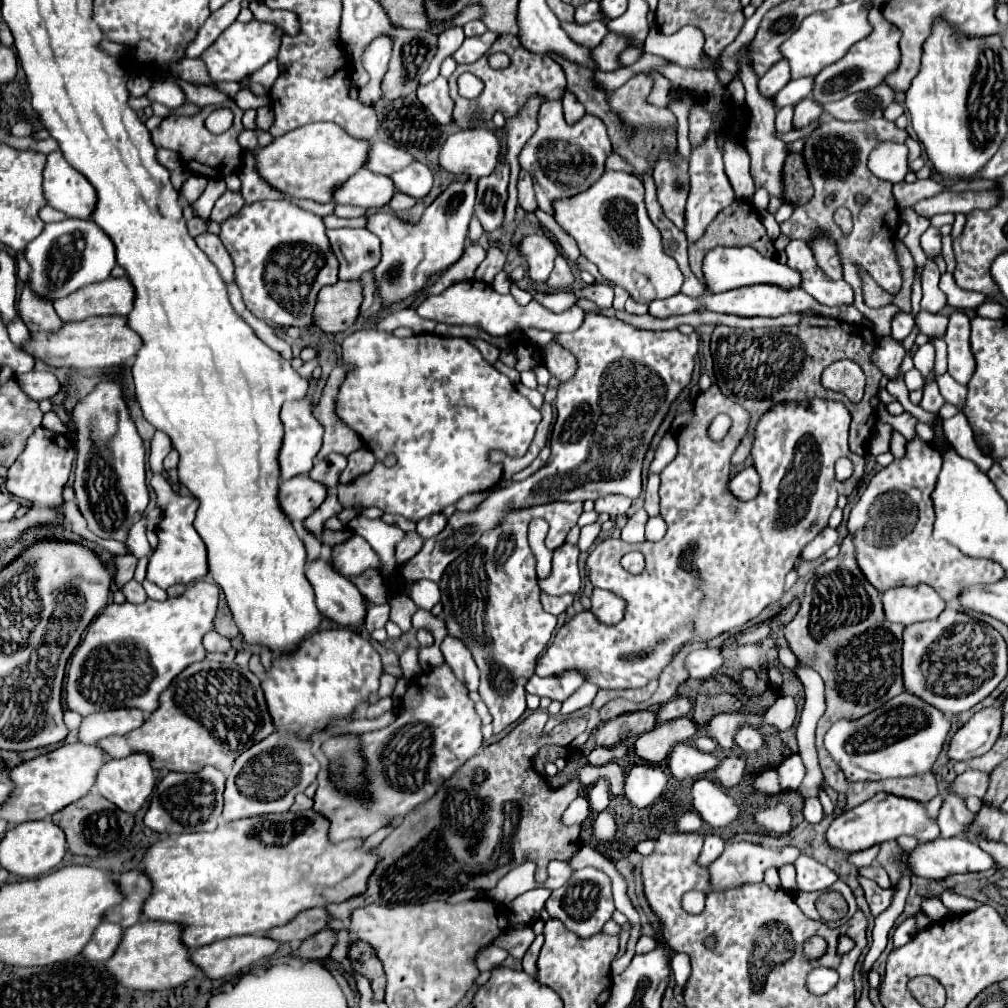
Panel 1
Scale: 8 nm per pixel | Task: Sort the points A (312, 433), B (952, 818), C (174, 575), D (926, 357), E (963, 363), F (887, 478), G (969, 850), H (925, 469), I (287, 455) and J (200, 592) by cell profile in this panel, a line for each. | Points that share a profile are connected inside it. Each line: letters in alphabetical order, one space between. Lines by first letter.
A I
B
C
D
E
F H
G
J

